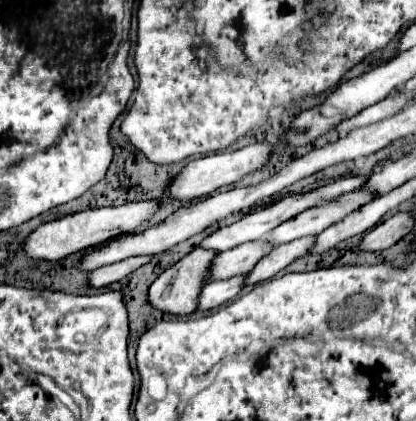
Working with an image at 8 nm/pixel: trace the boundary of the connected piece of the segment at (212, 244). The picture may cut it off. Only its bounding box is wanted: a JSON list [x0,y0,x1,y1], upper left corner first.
[199,177,367,251]

